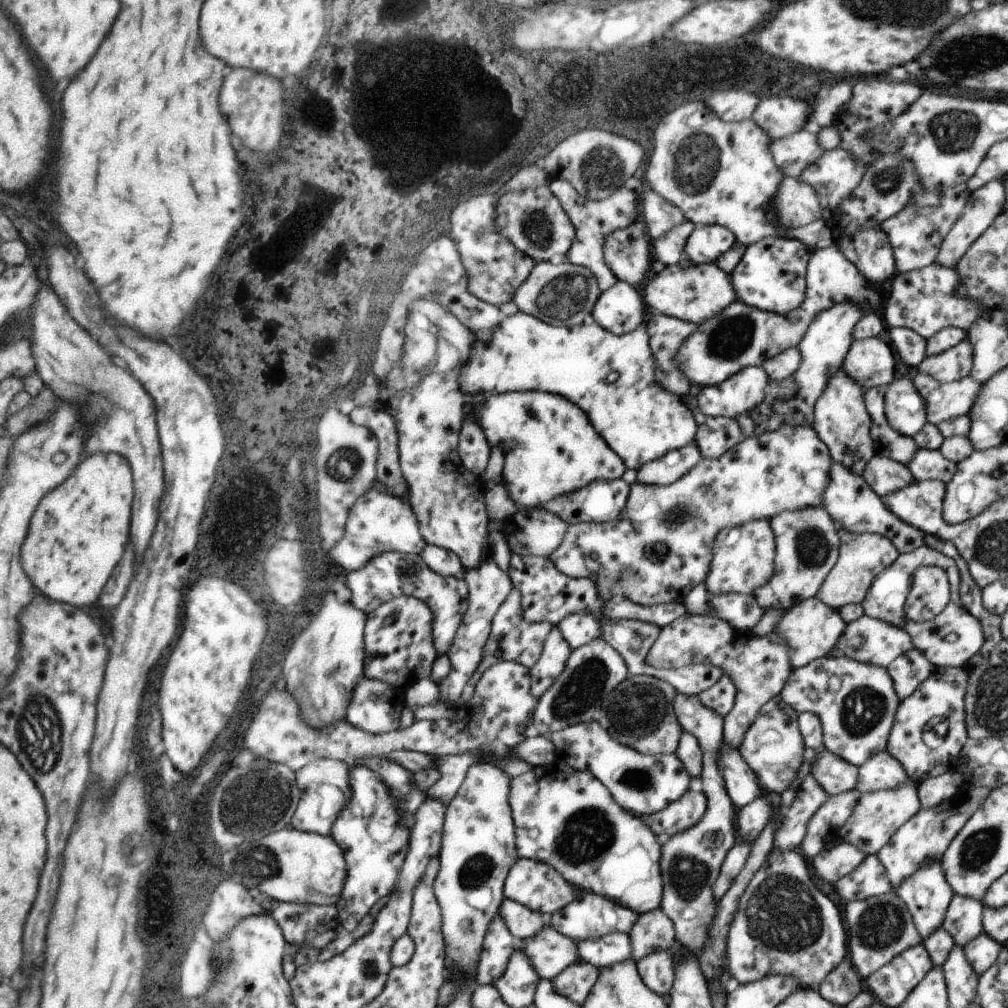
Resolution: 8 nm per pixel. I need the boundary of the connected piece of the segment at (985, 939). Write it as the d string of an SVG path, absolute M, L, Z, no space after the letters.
M985 932L979 934L977 938L973 938L973 942L967 942L963 946L965 960L969 960L969 966L973 968L973 972L977 972L977 976L987 972L987 968L991 968L995 964L999 950L1001 950L1001 946L995 940L991 940Z

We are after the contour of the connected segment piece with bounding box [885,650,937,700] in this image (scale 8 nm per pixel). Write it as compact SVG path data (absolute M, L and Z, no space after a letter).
M909 650L909 652L901 654L901 658L897 658L885 670L893 678L899 700L905 700L905 698L909 698L909 694L915 694L917 688L921 686L921 682L925 682L927 678L931 678L937 672L937 668L929 662L929 658L917 650Z

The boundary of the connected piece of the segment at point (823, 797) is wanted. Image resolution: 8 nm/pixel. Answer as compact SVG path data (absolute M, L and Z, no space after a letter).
M809 772L799 784L791 808L787 810L779 830L775 832L773 846L777 850L799 850L801 840L807 834L809 820L813 818L813 814L817 814L817 810L821 810L821 806L825 806L827 798L829 796L825 794L825 788L821 788L821 784L817 784L817 780Z

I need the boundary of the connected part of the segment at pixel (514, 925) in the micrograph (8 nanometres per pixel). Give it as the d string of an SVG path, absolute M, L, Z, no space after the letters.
M503 900L499 906L499 916L507 924L507 930L515 940L531 938L539 930L543 930L541 914L525 908L523 904L519 904L515 900Z

